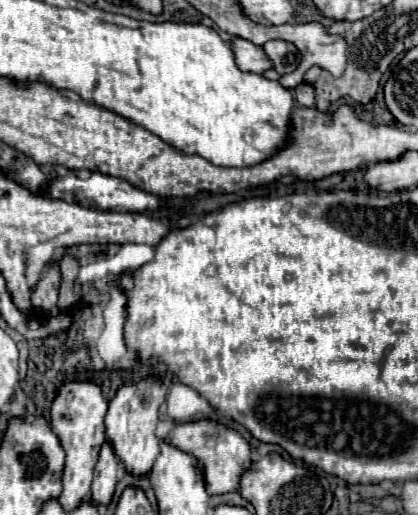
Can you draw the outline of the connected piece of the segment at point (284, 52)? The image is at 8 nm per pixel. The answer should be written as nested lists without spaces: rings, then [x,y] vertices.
[[[267,41],[263,45],[267,57],[271,59],[273,63],[273,69],[279,73],[279,75],[285,75],[285,73],[293,73],[301,61],[301,53],[299,49],[293,45],[293,43],[287,43],[287,41]]]

